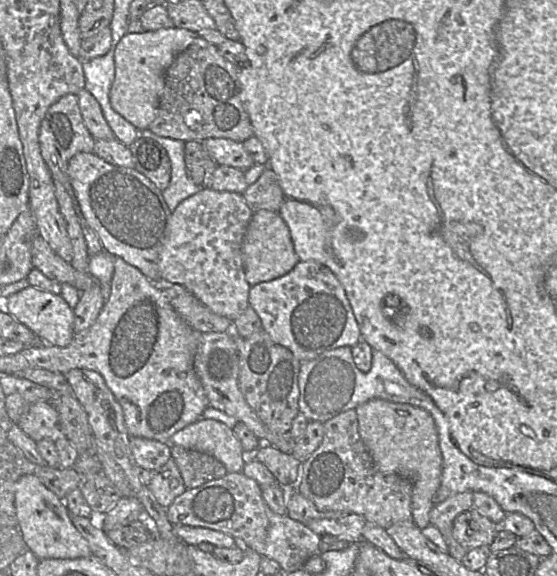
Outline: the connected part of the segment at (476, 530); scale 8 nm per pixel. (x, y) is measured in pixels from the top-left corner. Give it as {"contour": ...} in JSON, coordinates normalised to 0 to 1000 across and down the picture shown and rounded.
{"contour":[[[844,884],[815,901],[811,929],[829,950],[846,955],[876,950],[896,918],[898,913]]]}

